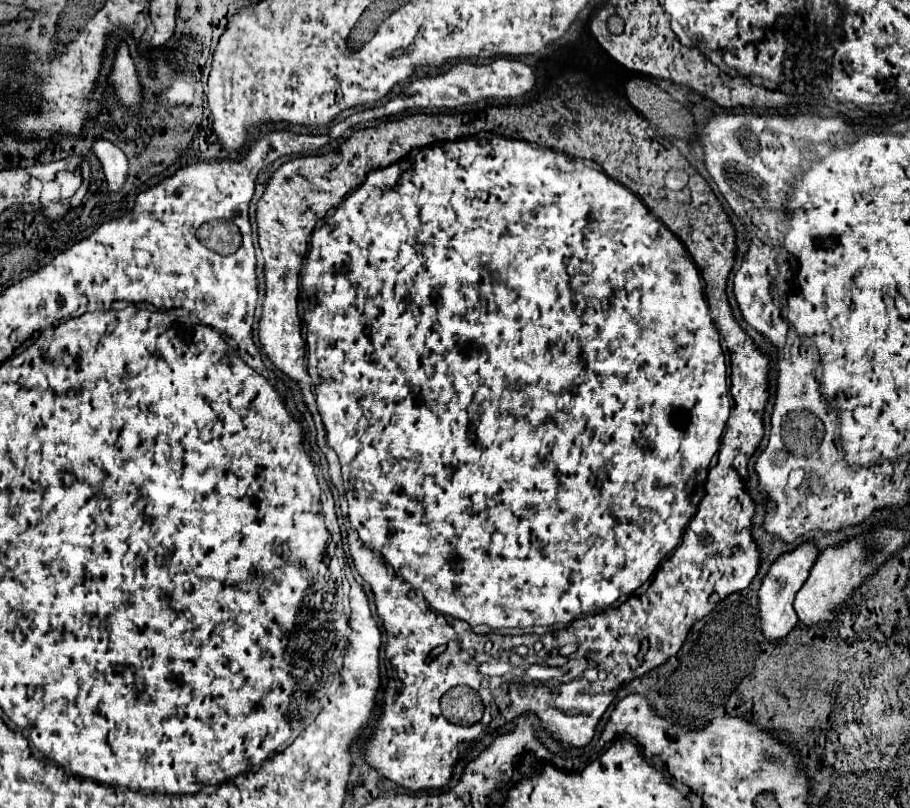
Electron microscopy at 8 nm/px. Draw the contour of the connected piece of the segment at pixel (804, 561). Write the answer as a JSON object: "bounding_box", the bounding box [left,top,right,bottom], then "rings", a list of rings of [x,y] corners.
{"bounding_box":[759,541,819,639],"rings":[[[805,541],[797,549],[787,551],[787,553],[779,555],[773,561],[773,565],[771,565],[769,573],[765,575],[763,585],[759,589],[759,613],[761,613],[761,629],[763,629],[765,637],[769,637],[769,639],[781,639],[781,637],[785,637],[795,627],[797,613],[793,609],[793,601],[795,601],[797,591],[807,581],[809,571],[815,565],[817,555],[819,555],[817,545],[813,545],[811,541]]]}

